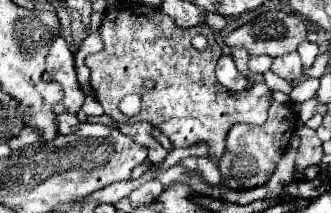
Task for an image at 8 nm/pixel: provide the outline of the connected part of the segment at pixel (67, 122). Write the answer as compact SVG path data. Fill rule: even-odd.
M60 114L58 126L60 126L60 134L74 134L74 130L78 130L76 114Z

